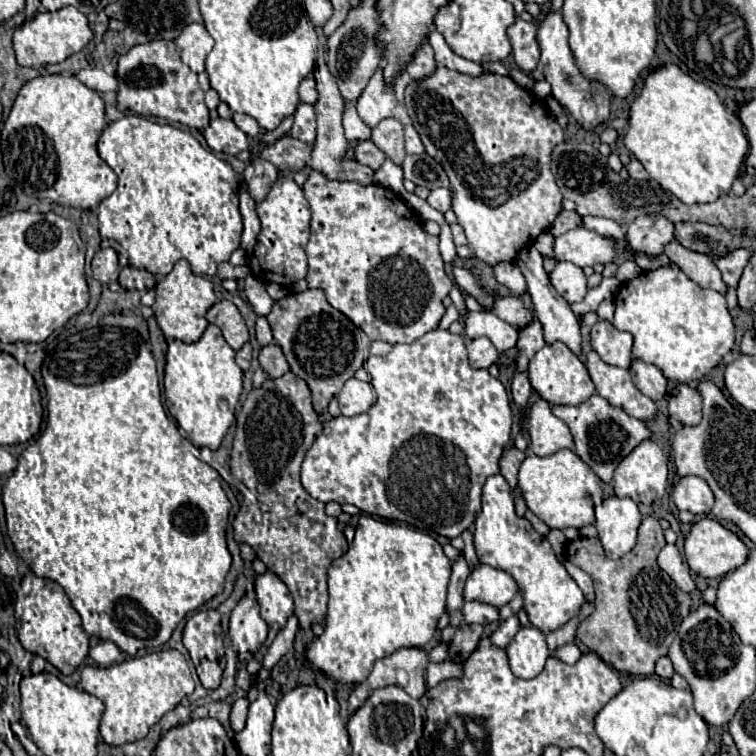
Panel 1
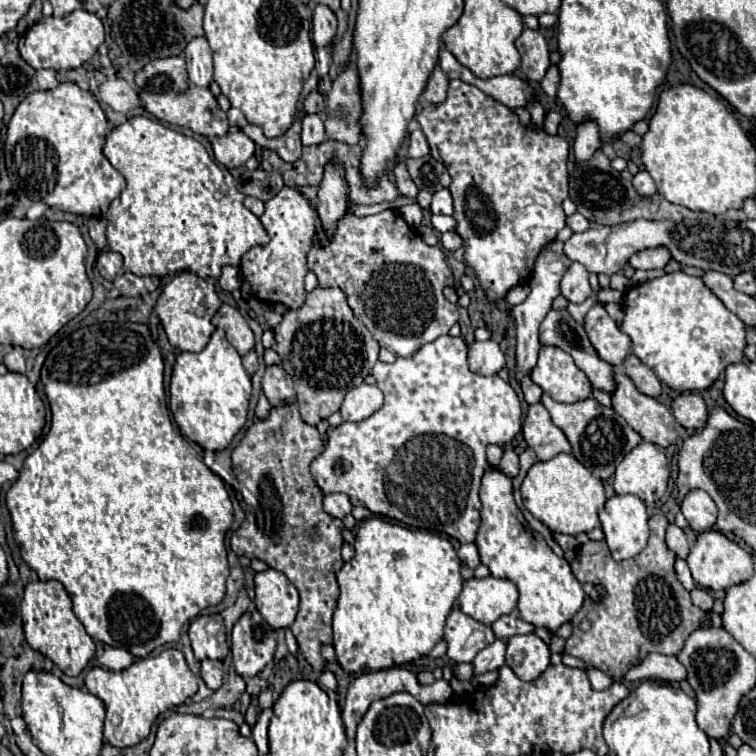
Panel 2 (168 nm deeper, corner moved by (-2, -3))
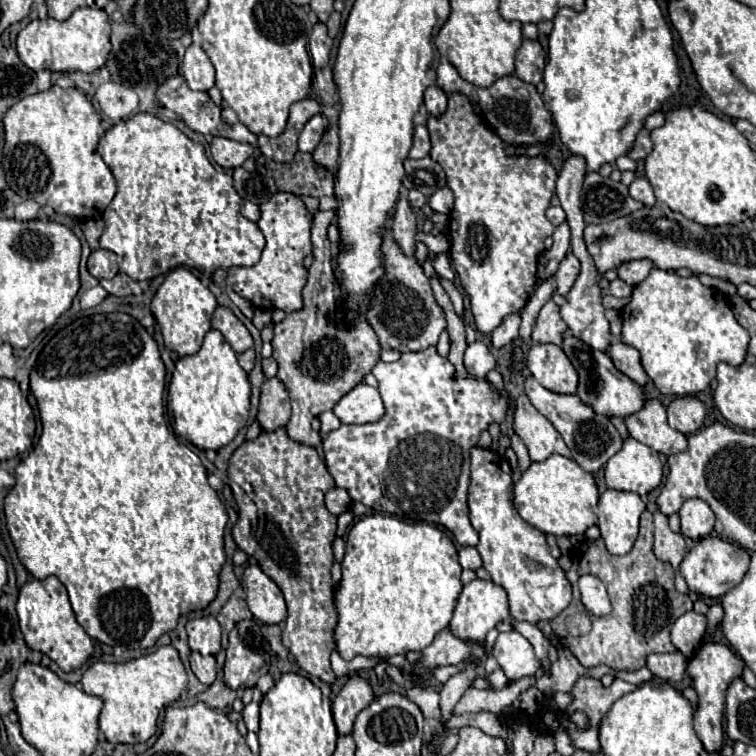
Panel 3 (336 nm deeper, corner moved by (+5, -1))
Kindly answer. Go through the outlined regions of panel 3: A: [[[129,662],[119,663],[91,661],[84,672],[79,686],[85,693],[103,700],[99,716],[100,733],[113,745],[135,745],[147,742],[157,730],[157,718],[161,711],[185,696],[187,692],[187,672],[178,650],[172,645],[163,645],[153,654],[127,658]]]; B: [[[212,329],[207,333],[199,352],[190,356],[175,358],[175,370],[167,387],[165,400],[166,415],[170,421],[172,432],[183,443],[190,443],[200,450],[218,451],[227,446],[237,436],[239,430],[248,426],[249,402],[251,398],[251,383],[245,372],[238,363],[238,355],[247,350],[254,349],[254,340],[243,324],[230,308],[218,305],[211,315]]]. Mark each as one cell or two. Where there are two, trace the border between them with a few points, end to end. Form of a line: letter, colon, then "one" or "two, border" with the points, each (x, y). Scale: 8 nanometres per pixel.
A: one
B: two, border (212, 329), (216, 329), (238, 354)

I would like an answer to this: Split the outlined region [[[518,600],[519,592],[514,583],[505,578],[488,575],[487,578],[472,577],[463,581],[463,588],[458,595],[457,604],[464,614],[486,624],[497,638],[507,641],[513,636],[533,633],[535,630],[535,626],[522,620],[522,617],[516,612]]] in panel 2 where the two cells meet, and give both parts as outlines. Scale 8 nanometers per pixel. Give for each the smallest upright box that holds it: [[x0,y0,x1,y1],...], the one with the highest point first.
[[457,575,519,627],[489,611,535,641]]

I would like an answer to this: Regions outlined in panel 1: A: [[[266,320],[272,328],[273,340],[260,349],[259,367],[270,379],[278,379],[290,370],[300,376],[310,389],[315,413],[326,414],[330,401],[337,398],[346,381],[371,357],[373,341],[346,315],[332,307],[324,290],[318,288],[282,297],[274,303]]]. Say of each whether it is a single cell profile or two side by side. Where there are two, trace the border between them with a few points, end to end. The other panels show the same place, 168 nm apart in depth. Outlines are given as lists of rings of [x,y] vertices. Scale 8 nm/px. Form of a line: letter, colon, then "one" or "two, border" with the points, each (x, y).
A: two, border (271, 344), (276, 344), (281, 349), (291, 369)

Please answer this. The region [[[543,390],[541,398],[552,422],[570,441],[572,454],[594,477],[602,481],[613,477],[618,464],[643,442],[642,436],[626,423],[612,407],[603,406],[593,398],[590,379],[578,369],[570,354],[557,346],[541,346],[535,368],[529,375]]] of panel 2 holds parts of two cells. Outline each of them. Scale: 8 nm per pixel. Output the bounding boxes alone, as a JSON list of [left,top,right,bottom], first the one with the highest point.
[[529,346,593,404],[541,393,643,481]]

